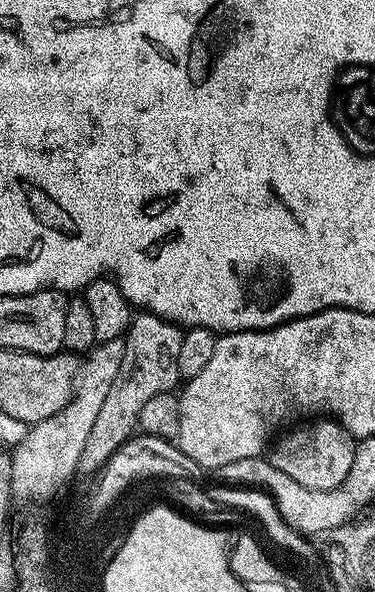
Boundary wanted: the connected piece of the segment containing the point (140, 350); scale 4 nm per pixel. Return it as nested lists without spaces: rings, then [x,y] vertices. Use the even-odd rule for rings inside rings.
[[[147,311],[137,312],[133,316],[132,324],[124,337],[124,354],[118,379],[114,379],[110,395],[106,403],[102,403],[102,411],[86,439],[86,447],[82,447],[79,467],[81,474],[99,474],[123,450],[120,448],[127,443],[128,436],[137,432],[140,412],[142,407],[146,407],[146,402],[159,393],[173,392],[181,384],[178,350],[182,348],[183,338],[181,326],[175,321],[169,321],[167,317],[159,317],[157,313]]]

